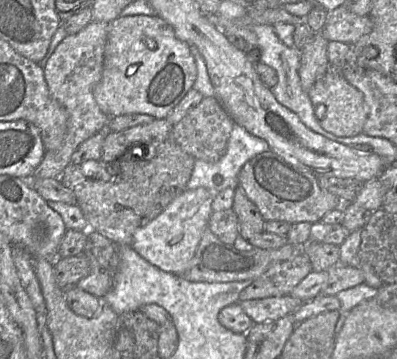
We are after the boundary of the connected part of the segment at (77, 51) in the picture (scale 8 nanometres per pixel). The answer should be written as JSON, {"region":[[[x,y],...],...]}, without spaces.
{"region":[[[91,21],[80,32],[66,35],[46,61],[43,67],[44,78],[51,97],[66,112],[66,134],[60,147],[45,151],[32,177],[59,178],[65,168],[72,163],[72,156],[78,146],[107,127],[110,116],[105,114],[96,103],[93,89],[102,75],[109,24]]]}

